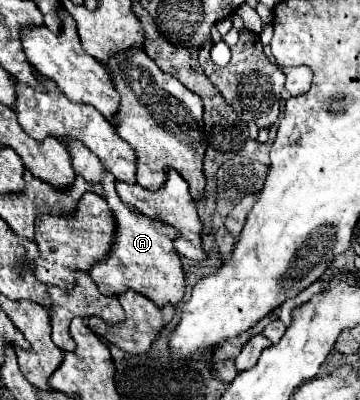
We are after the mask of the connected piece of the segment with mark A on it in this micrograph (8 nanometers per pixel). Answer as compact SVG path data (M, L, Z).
M65 139L63 145L71 155L75 175L83 177L87 183L103 187L103 197L109 209L113 211L113 219L115 219L115 235L111 249L105 255L105 259L97 261L89 269L89 277L95 281L95 285L103 295L117 295L119 291L135 289L141 295L155 301L159 307L163 307L165 303L177 305L185 295L185 273L181 269L179 255L175 253L173 247L173 239L177 237L177 231L173 231L173 227L169 227L167 223L161 223L159 219L147 219L145 215L125 205L115 191L113 175L109 175L109 171L105 171L97 155L93 155L87 147L81 147L77 139Z

